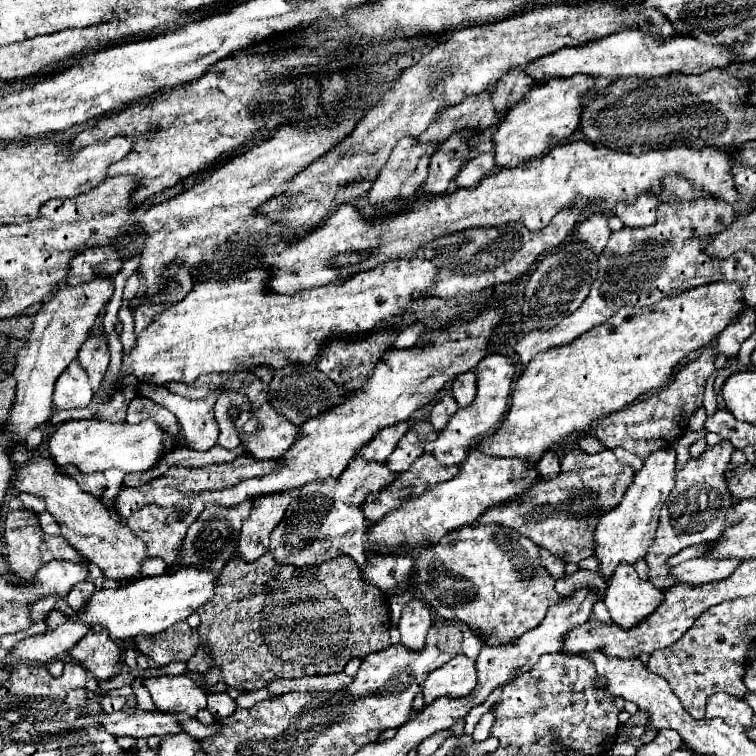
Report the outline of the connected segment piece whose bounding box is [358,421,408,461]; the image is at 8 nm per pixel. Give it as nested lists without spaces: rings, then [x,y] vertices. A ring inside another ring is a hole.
[[[400,423],[400,425],[394,425],[392,429],[384,429],[380,431],[368,445],[364,445],[364,449],[360,449],[358,457],[364,457],[364,459],[374,459],[374,461],[386,461],[392,451],[396,449],[400,437],[404,437],[404,433],[408,431],[408,423]]]

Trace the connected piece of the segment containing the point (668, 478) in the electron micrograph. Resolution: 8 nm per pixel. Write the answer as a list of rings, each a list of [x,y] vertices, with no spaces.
[[[672,445],[668,449],[658,449],[652,453],[652,457],[644,459],[642,469],[636,473],[632,485],[624,493],[620,505],[616,509],[604,513],[600,517],[600,523],[596,527],[596,557],[600,559],[600,575],[608,581],[618,567],[620,561],[626,561],[634,565],[640,557],[644,557],[646,549],[652,545],[656,527],[658,527],[658,515],[662,505],[666,503],[672,487],[676,483],[676,451]]]

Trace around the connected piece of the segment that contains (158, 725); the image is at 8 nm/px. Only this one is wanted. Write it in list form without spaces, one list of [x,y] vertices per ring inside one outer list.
[[[116,711],[116,713],[108,713],[104,715],[104,725],[108,733],[114,733],[118,737],[150,737],[150,735],[172,735],[172,733],[182,733],[180,721],[170,715],[170,713],[146,713],[146,711],[138,711],[134,715],[128,715],[124,711]]]

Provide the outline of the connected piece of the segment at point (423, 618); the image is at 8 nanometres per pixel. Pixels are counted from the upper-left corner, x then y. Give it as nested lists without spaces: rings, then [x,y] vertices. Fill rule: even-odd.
[[[412,599],[410,603],[404,605],[402,617],[398,621],[398,629],[402,635],[402,645],[408,649],[422,649],[426,641],[426,633],[432,625],[430,611],[420,599]]]

